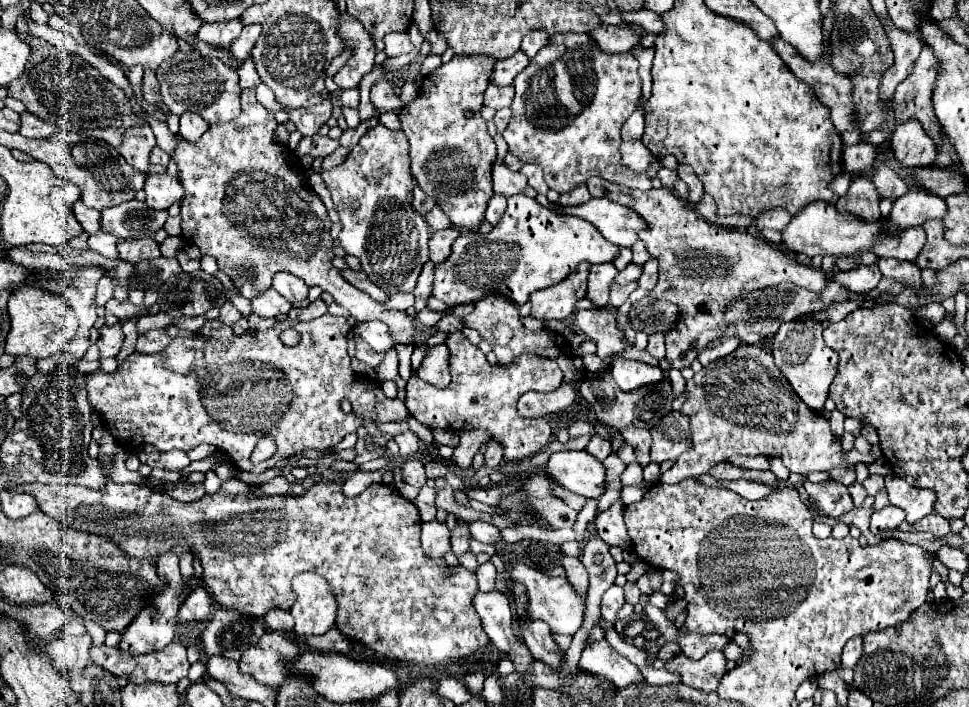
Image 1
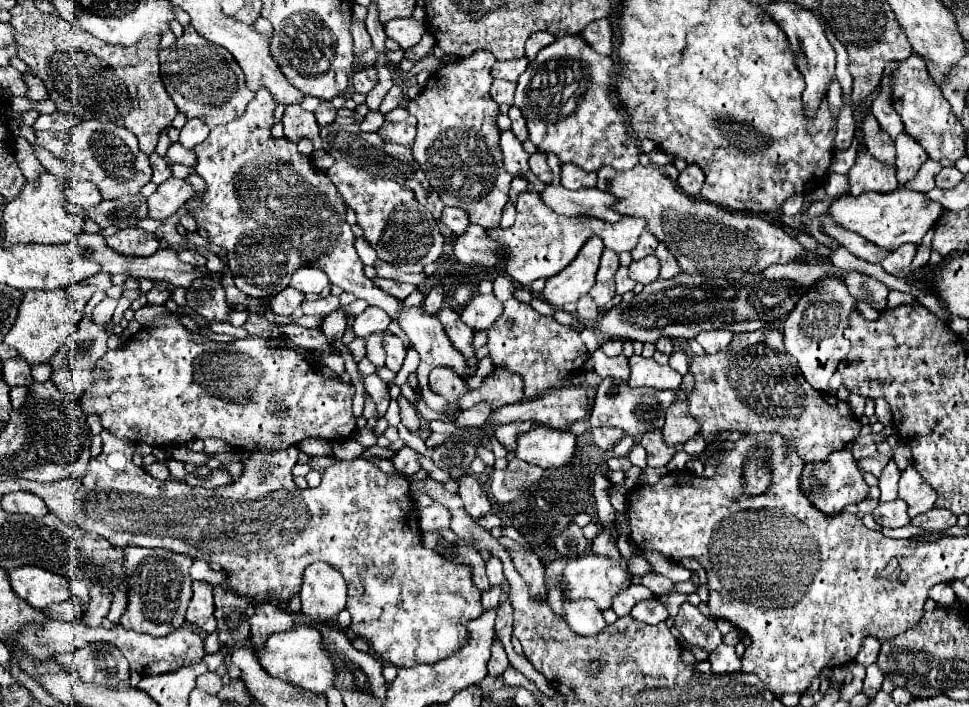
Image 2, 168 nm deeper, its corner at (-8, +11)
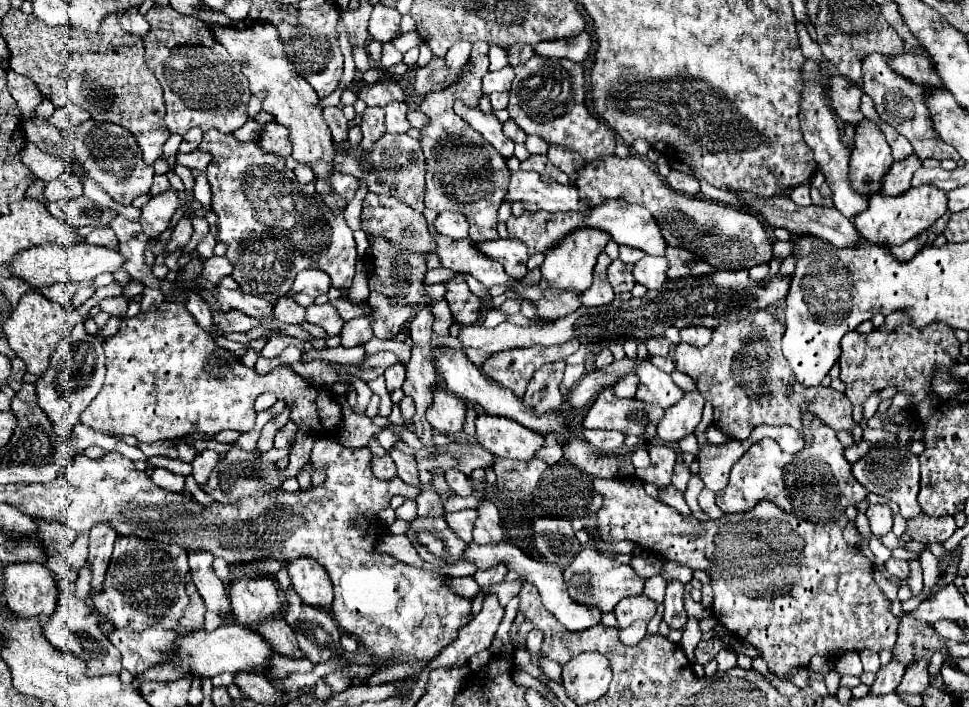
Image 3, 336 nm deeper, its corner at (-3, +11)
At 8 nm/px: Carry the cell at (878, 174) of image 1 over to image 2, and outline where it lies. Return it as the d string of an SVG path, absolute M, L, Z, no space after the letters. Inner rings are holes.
M870 113L864 115L864 119L860 123L860 131L864 135L864 143L866 143L866 149L870 151L870 155L874 155L884 165L894 167L894 163L896 163L894 141L892 141L892 137L888 137L888 133L884 133L880 129L878 121Z

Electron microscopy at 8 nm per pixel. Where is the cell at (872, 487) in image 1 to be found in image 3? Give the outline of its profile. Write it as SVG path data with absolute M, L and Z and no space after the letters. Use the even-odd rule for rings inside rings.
M865 439L853 441L849 447L845 447L845 459L847 459L849 463L855 463L855 461L861 459L863 453L869 451L869 449L871 449L871 443L869 443L869 441L865 441Z

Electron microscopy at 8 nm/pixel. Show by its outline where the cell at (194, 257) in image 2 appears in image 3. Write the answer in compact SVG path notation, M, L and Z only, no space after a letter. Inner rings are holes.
M211 257L211 259L203 261L203 277L213 285L219 285L221 279L229 277L231 273L233 273L233 269L231 269L231 263L227 261L227 257Z

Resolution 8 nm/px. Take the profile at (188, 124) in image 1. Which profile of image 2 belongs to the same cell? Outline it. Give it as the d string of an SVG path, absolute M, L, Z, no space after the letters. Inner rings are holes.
M192 117L186 121L186 125L180 131L180 143L188 149L194 149L198 143L202 143L208 137L210 129L204 125L204 121L200 121L198 117Z

